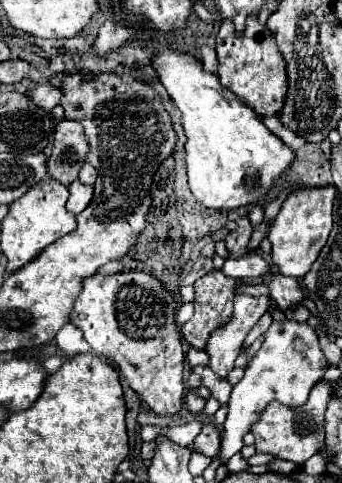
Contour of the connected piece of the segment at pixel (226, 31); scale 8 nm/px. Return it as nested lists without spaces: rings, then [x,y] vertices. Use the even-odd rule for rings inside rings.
[[[224,20],[220,32],[216,36],[216,52],[218,52],[218,78],[224,88],[234,92],[242,102],[246,102],[258,116],[274,116],[282,110],[286,100],[286,68],[282,64],[282,56],[278,56],[278,48],[266,26],[254,20],[246,22],[246,30],[242,36],[236,36],[234,24]]]

